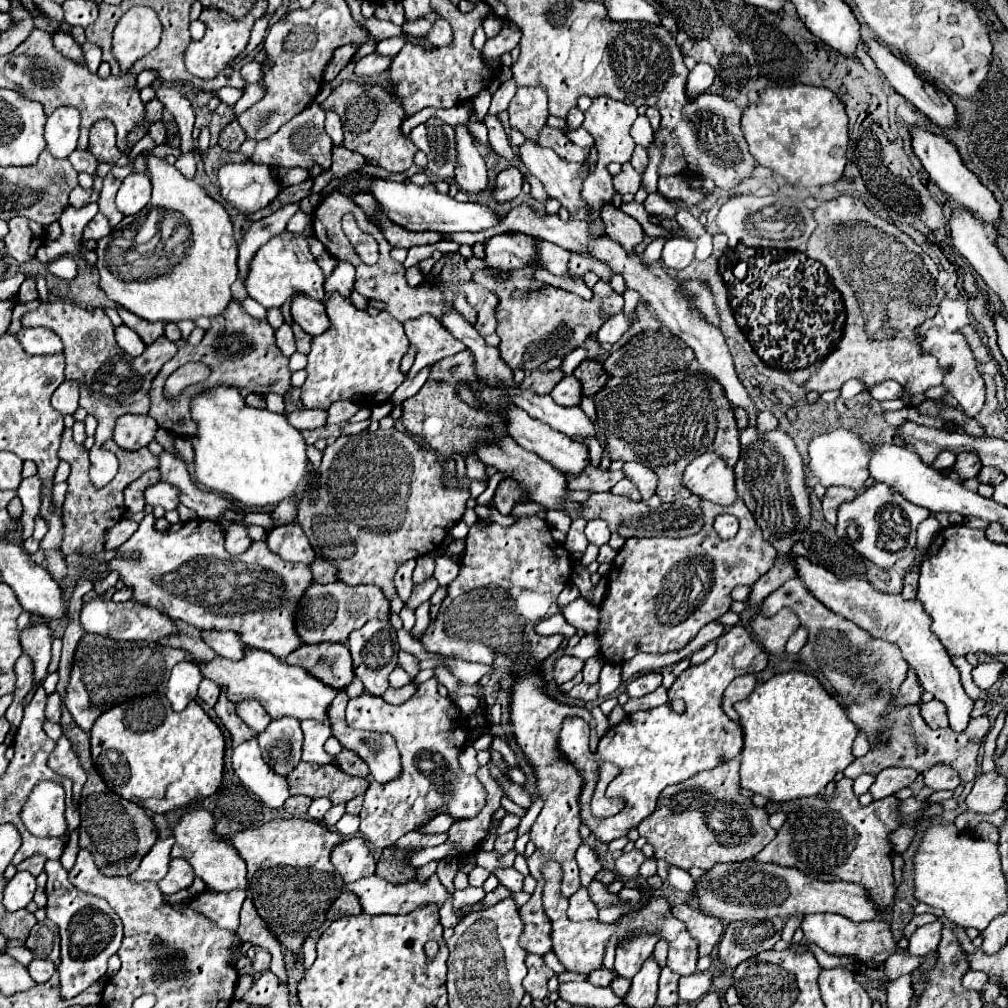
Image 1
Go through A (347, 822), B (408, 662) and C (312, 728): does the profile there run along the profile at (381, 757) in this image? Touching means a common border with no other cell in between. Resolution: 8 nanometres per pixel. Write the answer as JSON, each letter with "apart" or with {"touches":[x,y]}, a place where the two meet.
{"A":"apart","B":"apart","C":{"touches":[330,726]}}

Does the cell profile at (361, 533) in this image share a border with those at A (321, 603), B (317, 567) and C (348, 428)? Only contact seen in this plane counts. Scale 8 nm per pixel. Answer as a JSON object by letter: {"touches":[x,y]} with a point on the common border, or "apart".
{"A":{"touches":[365,584]},"B":{"touches":[331,563]},"C":{"touches":[354,434]}}

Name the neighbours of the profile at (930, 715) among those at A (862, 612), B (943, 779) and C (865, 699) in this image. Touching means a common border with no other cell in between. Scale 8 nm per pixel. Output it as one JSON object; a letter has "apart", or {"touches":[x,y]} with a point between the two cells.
{"A":{"touches":[945,709]},"B":"apart","C":{"touches":[926,722]}}

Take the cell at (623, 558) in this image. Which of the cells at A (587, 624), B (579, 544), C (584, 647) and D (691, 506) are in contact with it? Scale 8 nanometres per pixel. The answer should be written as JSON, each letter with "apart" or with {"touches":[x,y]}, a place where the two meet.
{"A":{"touches":[598,619]},"B":"apart","C":{"touches":[599,643]},"D":{"touches":[675,537]}}

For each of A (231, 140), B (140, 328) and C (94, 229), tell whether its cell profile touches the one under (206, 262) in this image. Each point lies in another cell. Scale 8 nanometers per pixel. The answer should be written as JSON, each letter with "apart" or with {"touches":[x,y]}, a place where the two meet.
{"A":"apart","B":{"touches":[140,316]},"C":{"touches":[105,236]}}

